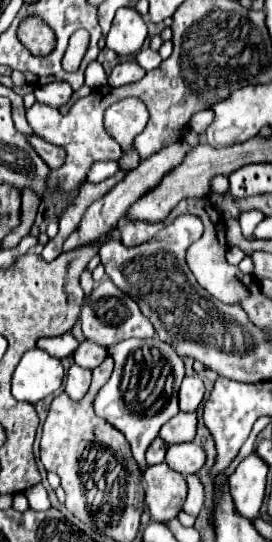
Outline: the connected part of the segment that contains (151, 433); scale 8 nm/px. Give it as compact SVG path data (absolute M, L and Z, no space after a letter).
M129 338L113 344L109 354L115 358L115 370L111 380L95 398L95 412L123 432L143 474L147 468L145 450L157 438L159 428L179 412L177 394L185 376L183 360L167 342L161 342L159 338Z

